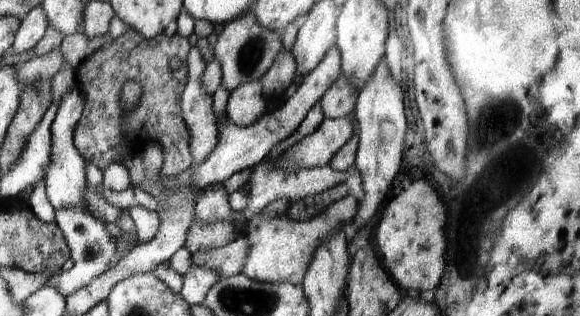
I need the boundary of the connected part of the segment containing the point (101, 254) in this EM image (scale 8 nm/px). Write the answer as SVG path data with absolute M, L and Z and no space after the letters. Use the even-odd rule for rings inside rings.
M65 205L54 209L54 222L63 232L65 241L70 249L70 258L74 261L69 271L62 270L57 275L51 276L45 283L47 287L53 287L63 299L77 293L83 287L89 287L97 277L111 271L125 253L119 250L117 234L110 231L108 225L97 219L83 205Z

